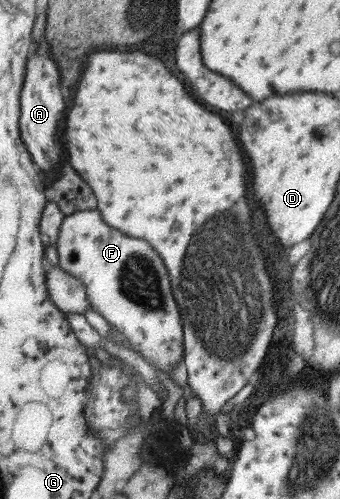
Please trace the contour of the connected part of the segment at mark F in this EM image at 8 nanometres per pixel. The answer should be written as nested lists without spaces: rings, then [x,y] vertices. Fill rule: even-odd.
[[[95,208],[73,212],[63,217],[57,233],[55,249],[59,268],[83,284],[92,310],[99,313],[111,327],[119,331],[131,344],[129,345],[131,349],[143,360],[151,366],[155,365],[169,377],[171,367],[177,361],[183,360],[183,336],[168,274],[154,248],[143,239],[127,236],[105,224]]]

